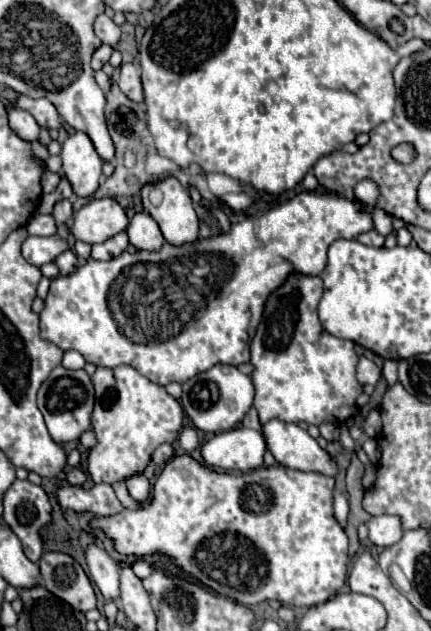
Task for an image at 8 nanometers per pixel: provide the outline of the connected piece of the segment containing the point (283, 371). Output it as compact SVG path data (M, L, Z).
M291 272L285 282L271 292L265 304L263 318L257 326L257 332L251 342L251 364L255 372L251 374L255 386L255 402L261 424L277 418L283 422L307 422L307 424L321 424L321 422L345 422L355 412L355 400L363 392L361 384L355 378L357 354L355 344L351 340L343 340L331 336L317 318L317 304L323 294L323 280L319 276L307 276L301 272Z

